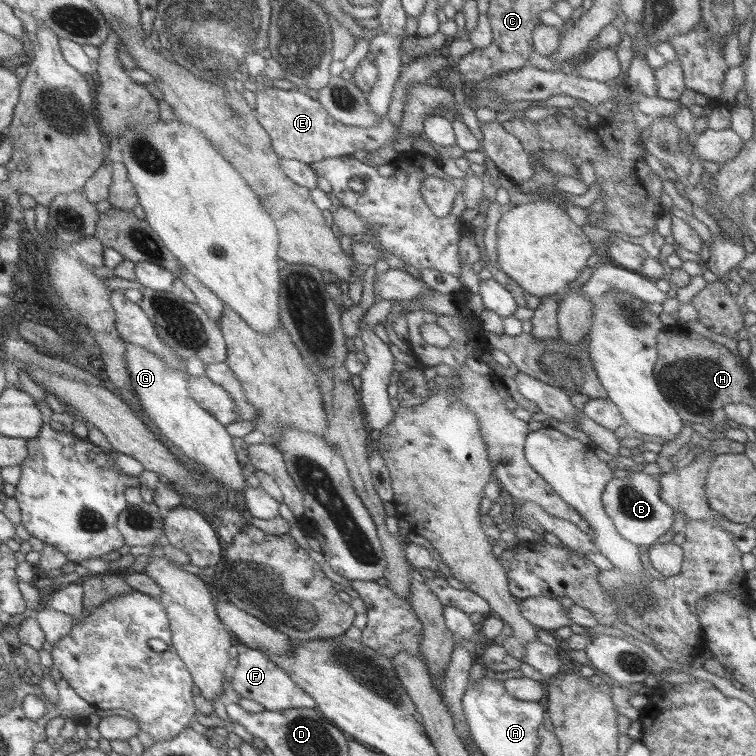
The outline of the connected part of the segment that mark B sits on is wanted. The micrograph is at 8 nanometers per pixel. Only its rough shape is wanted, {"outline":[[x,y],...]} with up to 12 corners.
{"outline":[[632,469],[601,496],[626,540],[652,546],[674,524],[660,474]]}

